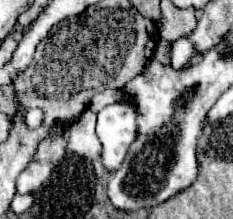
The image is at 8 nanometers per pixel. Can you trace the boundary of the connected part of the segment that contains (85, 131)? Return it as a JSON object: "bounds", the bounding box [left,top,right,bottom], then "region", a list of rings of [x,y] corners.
{"bounds":[67,110,101,164],"region":[[[85,110],[69,130],[69,144],[67,156],[81,156],[91,164],[101,160],[101,142],[95,134],[95,114]]]}

